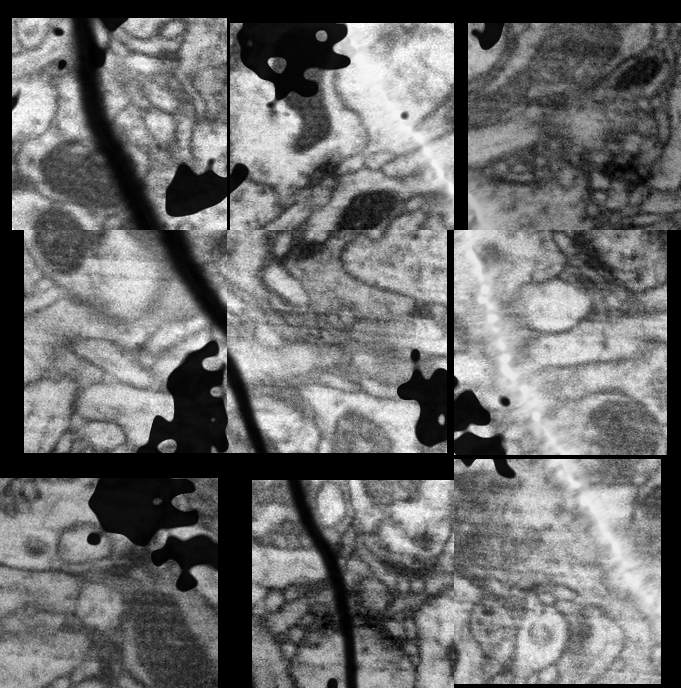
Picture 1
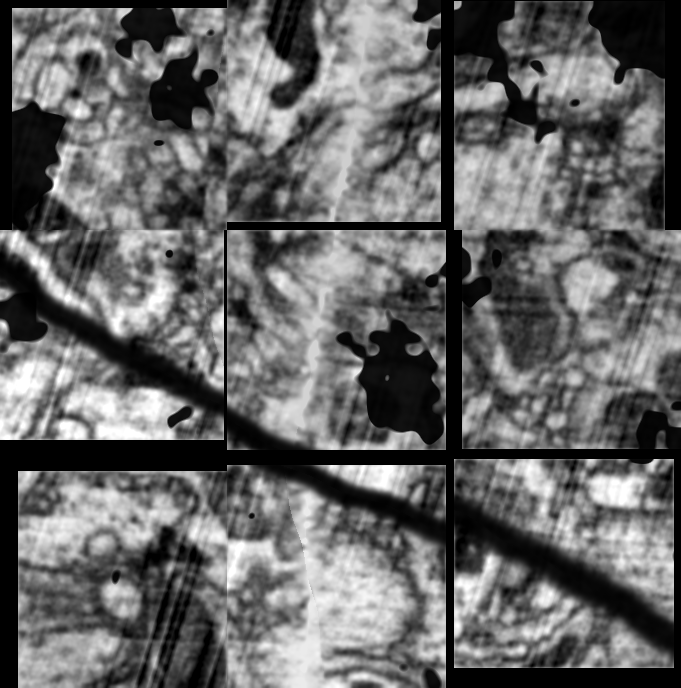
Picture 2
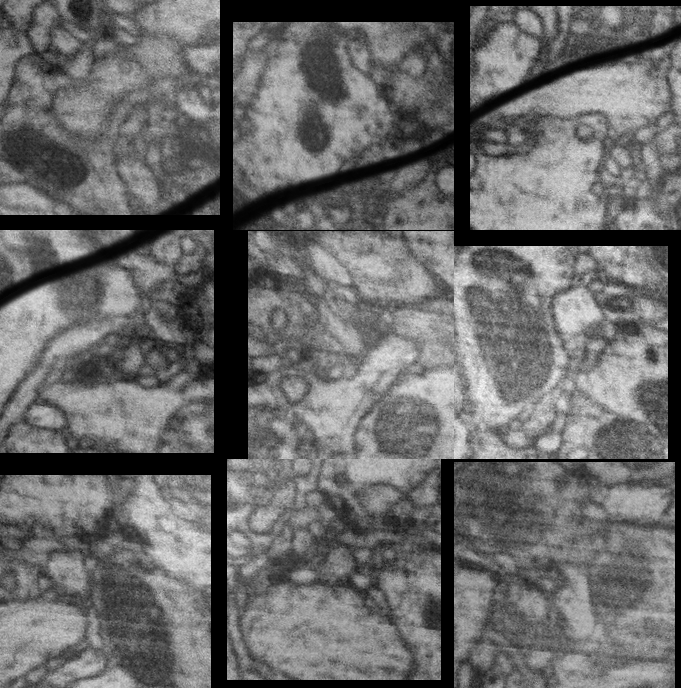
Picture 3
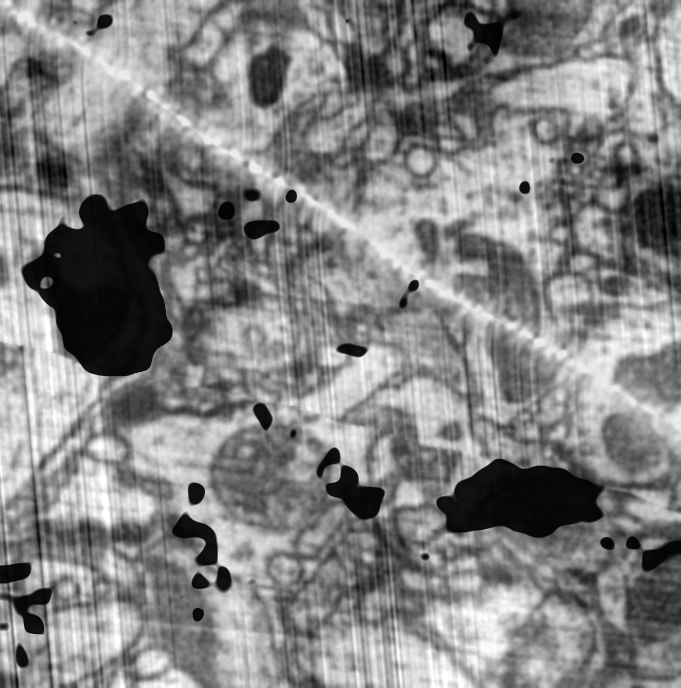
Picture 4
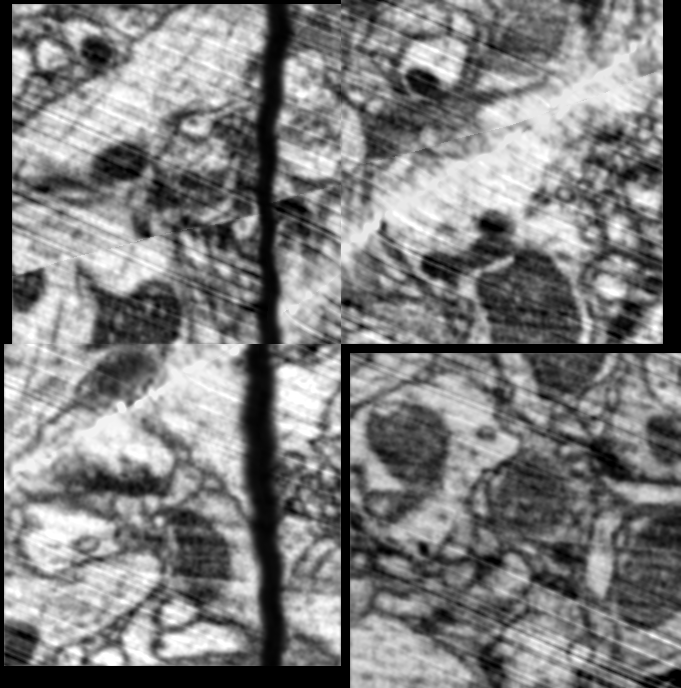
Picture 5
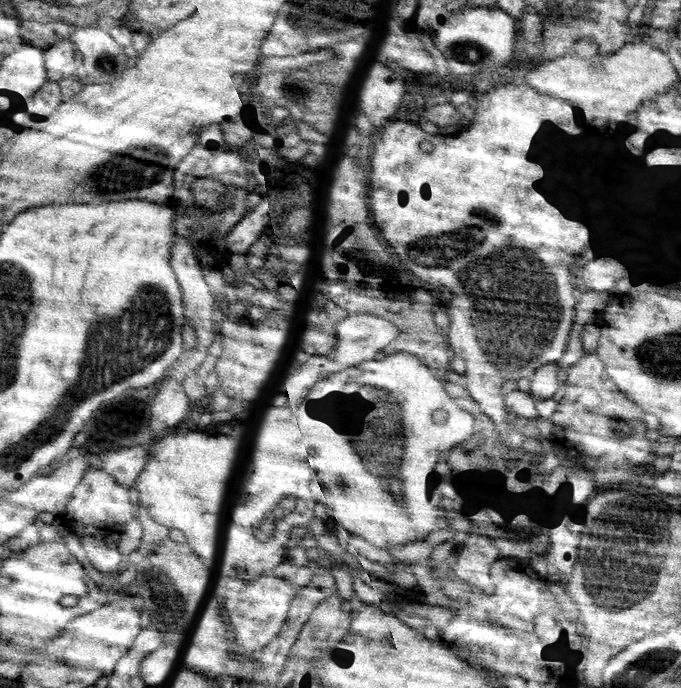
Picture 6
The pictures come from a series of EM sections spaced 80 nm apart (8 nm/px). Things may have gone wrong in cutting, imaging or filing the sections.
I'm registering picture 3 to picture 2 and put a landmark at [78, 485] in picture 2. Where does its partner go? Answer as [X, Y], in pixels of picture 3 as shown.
[26, 440]

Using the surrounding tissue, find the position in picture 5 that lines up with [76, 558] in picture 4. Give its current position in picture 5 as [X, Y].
[92, 512]

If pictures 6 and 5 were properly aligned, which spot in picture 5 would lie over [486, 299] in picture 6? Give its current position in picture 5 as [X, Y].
[506, 310]

